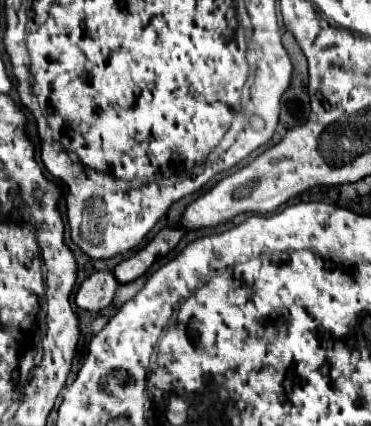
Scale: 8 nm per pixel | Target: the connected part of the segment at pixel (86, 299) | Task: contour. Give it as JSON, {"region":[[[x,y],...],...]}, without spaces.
{"region":[[[95,272],[79,286],[75,306],[87,312],[99,312],[111,304],[117,286],[119,284],[111,272]]]}

